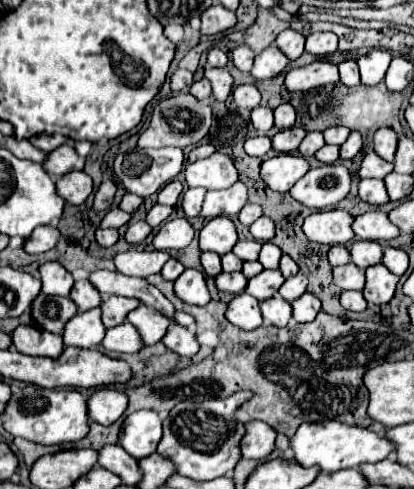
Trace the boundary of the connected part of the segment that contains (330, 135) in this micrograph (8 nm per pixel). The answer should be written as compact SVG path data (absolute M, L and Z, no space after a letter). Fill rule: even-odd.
M334 126L334 128L324 130L324 140L326 140L326 144L342 146L342 144L346 142L346 138L348 138L348 134L350 134L350 132L352 132L352 130L350 130L350 128L346 128L346 126Z

